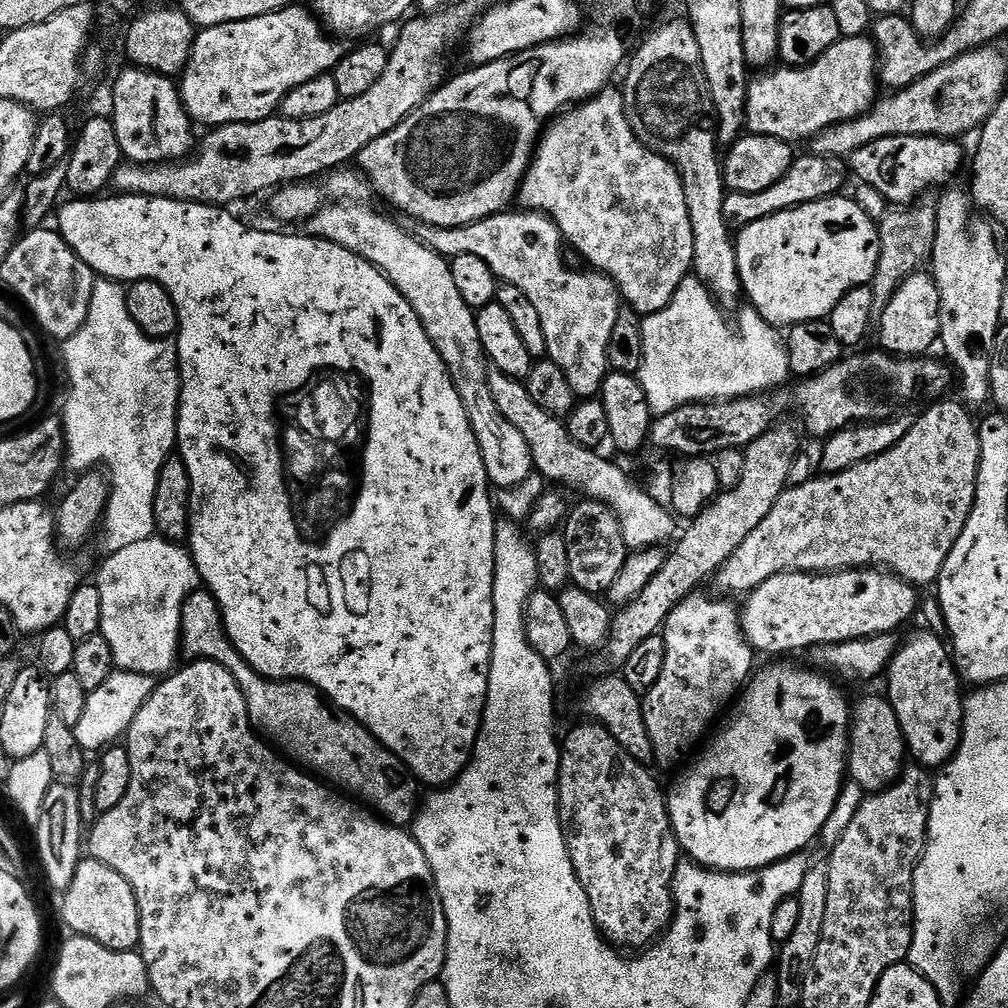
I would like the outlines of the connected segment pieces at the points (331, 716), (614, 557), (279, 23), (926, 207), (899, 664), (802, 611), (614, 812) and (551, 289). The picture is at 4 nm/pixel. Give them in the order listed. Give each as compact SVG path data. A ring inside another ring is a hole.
M197 590L188 596L180 630L185 657L188 655L188 658L218 662L234 674L234 682L238 682L246 698L248 719L257 733L267 737L277 749L285 748L280 750L303 765L309 773L355 798L387 823L408 826L416 819L418 781L412 771L363 724L347 712L341 712L313 684L304 680L268 680L265 676L259 676L229 638L220 603L211 592Z
M584 498L581 501L581 504L571 505L568 518L562 525L571 583L583 591L604 594L612 587L614 578L618 578L618 570L622 570L630 550L622 538L622 526L616 515L600 500Z
M299 6L283 8L258 18L246 18L242 22L226 22L222 26L203 29L192 43L188 65L179 81L180 97L193 121L200 120L207 126L222 124L249 124L267 120L279 109L281 102L302 82L331 73L346 51L339 39L326 31L323 23L311 11Z
M913 202L893 207L885 211L884 217L878 221L880 253L876 273L872 276L870 285L877 310L882 310L888 305L894 290L898 290L901 282L913 276L915 272L921 271L932 259L936 233L936 206L932 202L924 203Z
M916 632L909 640L901 643L892 665L888 667L886 681L888 680L888 692L886 698L894 706L894 714L898 714L900 732L904 736L907 751L910 753L917 765L929 770L939 769L952 759L956 748L960 745L960 734L964 726L964 701L965 697L960 696L962 681L957 673L953 657L950 655L950 648L944 644L932 632Z
M849 568L829 574L779 572L749 593L748 602L741 609L741 632L755 651L766 654L861 640L880 632L900 630L916 612L916 592L917 585L870 568ZM891 588L896 599L893 604L884 600L884 592Z
M583 723L578 728L582 734L572 734L565 740L563 737L560 752L560 824L564 827L564 841L576 877L590 898L592 918L604 939L620 950L644 950L672 923L672 876L682 859L682 849L675 836L667 831L660 832L661 809L659 812L654 805L648 804L642 789L628 788L624 792L624 784L620 780L642 779L645 765L630 758L630 754L618 746L601 724Z
M505 210L497 215L479 220L477 224L468 224L465 228L432 228L429 224L420 224L415 229L417 240L442 257L451 258L462 254L474 254L474 258L482 258L490 270L494 270L497 281L518 286L530 303L538 310L538 319L542 322L542 334L546 334L548 347L547 359L562 366L562 374L566 374L566 382L570 382L570 390L574 390L577 398L592 398L599 393L604 379L610 371L608 367L608 343L610 330L614 330L614 318L618 318L622 307L622 297L612 277L597 271L579 272L576 268L568 268L564 261L566 239L560 227L544 215L543 212L531 210Z

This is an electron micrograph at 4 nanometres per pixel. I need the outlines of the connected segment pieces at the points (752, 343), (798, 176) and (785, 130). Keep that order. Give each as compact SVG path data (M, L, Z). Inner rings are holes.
M690 274L680 283L674 298L670 298L664 309L653 316L643 317L641 365L635 377L642 388L641 396L645 397L653 415L669 413L690 401L715 402L735 400L737 396L766 394L779 389L783 385L780 383L789 379L788 349L781 333L779 336L776 333L779 331L765 322L751 306L741 307L736 314L736 324L731 324L728 321L729 313L716 303L708 287L695 274Z
M797 155L792 161L790 170L786 170L786 174L778 182L774 182L774 186L769 186L767 190L762 190L758 194L729 191L724 197L722 206L722 214L726 218L729 229L739 230L767 216L796 208L800 204L826 200L837 195L843 189L840 187L844 184L844 172L846 176L845 161L838 156L807 155Z
M867 35L843 37L813 64L772 71L761 71L748 85L744 114L747 131L754 136L808 142L830 126L862 116L878 99L876 45Z

